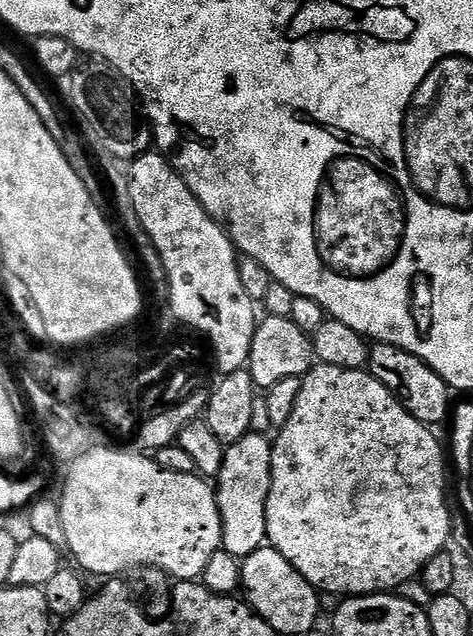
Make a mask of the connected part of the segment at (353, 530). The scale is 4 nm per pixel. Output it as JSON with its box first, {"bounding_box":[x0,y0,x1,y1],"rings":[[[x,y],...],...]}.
{"bounding_box":[265,363,451,597],"rings":[[[319,363],[311,368],[302,378],[301,394],[297,397],[297,405],[293,405],[293,414],[289,416],[289,421],[283,427],[278,428],[277,434],[274,436],[271,445],[271,484],[269,485],[269,495],[265,501],[265,525],[267,526],[267,543],[277,549],[277,553],[281,553],[281,557],[285,557],[285,561],[289,561],[289,565],[293,565],[293,569],[297,569],[297,573],[301,573],[301,577],[305,577],[305,581],[309,581],[315,586],[315,590],[320,593],[328,591],[331,595],[339,595],[338,597],[358,597],[360,595],[378,595],[380,593],[391,593],[398,589],[402,583],[408,583],[411,579],[416,578],[424,570],[427,562],[447,547],[447,538],[451,535],[451,511],[447,508],[447,467],[448,460],[445,458],[445,447],[439,444],[439,439],[434,435],[432,428],[428,424],[417,421],[417,417],[413,417],[399,398],[392,391],[385,389],[385,385],[381,385],[381,381],[377,381],[366,370],[354,371],[353,369],[337,369],[337,365],[325,365]]]}

